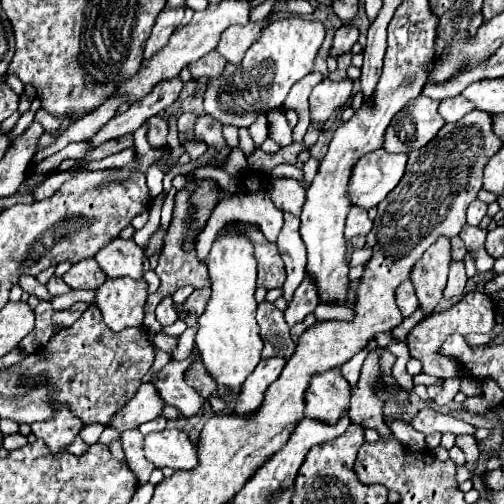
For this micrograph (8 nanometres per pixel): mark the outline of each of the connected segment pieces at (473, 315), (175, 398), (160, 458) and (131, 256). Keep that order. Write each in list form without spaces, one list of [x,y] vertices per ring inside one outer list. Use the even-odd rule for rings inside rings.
[[[466,293],[454,307],[442,311],[442,313],[432,313],[428,319],[424,319],[422,323],[418,323],[406,337],[406,345],[410,349],[410,355],[414,359],[420,359],[424,365],[424,373],[426,375],[434,375],[440,379],[450,379],[458,375],[458,367],[456,363],[452,363],[452,359],[438,355],[438,347],[444,343],[444,339],[452,333],[460,333],[460,335],[468,335],[468,333],[490,333],[494,327],[494,301],[486,295],[486,293]]]
[[[170,359],[158,373],[154,373],[150,383],[156,387],[164,403],[176,405],[184,417],[194,417],[204,405],[204,399],[184,381],[184,373],[188,365],[190,365],[190,359],[184,359],[184,361]]]
[[[164,429],[160,433],[146,435],[144,451],[160,469],[170,467],[174,471],[190,471],[198,467],[196,445],[190,441],[188,433],[178,429]]]
[[[112,239],[104,245],[94,259],[104,273],[126,273],[130,279],[142,279],[142,249],[132,239]]]

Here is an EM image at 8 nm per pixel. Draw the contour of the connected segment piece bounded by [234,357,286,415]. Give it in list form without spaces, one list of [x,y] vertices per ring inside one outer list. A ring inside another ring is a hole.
[[[272,357],[258,363],[258,367],[248,375],[248,379],[242,383],[234,413],[238,415],[252,415],[258,411],[258,403],[262,403],[266,389],[278,379],[286,365],[286,359]]]

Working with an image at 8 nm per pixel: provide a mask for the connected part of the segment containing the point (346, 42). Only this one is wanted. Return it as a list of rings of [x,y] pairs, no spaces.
[[[342,25],[334,35],[334,45],[330,55],[336,57],[336,51],[350,51],[350,47],[358,41],[358,27],[356,25]]]

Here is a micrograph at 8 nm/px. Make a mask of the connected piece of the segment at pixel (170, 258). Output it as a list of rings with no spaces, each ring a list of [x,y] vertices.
[[[190,183],[184,191],[176,193],[176,203],[174,203],[174,215],[172,215],[172,223],[170,223],[170,229],[168,229],[168,235],[166,235],[166,245],[164,245],[164,251],[160,253],[160,263],[156,267],[156,275],[160,277],[160,289],[148,297],[146,301],[146,311],[154,311],[156,305],[166,297],[166,295],[172,295],[176,289],[184,287],[184,285],[192,285],[194,289],[202,289],[202,287],[210,287],[208,283],[208,269],[204,263],[200,263],[196,259],[196,251],[188,251],[184,253],[182,251],[182,241],[184,241],[184,235],[188,235],[188,201],[190,201],[190,195],[194,191],[194,185]]]

